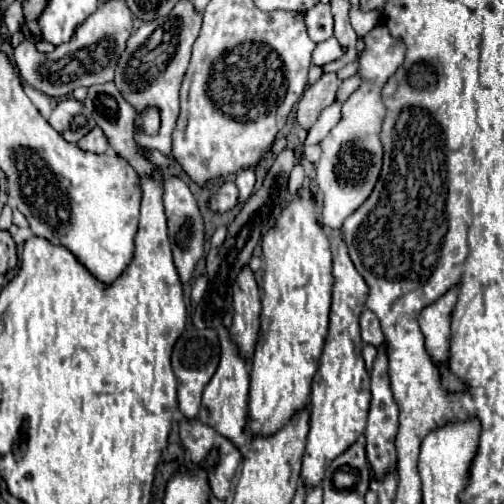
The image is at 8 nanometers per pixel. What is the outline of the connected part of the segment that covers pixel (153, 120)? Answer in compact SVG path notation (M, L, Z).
M147 109L147 113L137 115L135 125L143 125L147 133L155 133L155 129L159 129L159 113L155 113L155 109Z

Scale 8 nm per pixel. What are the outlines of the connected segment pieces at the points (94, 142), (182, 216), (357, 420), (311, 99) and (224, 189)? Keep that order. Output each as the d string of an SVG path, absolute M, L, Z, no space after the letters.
M95 127L91 133L87 133L77 145L83 151L91 151L91 153L105 153L105 151L109 151L109 141L107 141L105 133L99 127Z
M165 177L163 179L163 205L165 205L167 223L169 223L169 237L171 237L175 267L179 271L181 281L187 283L193 275L195 263L203 255L203 217L199 213L197 201L191 195L189 187L179 177Z
M341 243L337 249L337 257L333 261L329 331L325 337L319 369L313 379L313 391L309 403L309 433L307 433L307 447L301 465L301 479L307 489L319 485L327 465L343 451L347 451L365 431L369 401L371 401L369 373L361 357L363 341L359 329L359 313L365 309L365 299L367 299L367 285L363 277L357 273L357 269L353 267L347 247Z
M323 73L317 83L309 85L299 99L297 105L297 123L303 129L309 129L315 123L315 117L319 117L321 109L331 105L335 101L337 87L341 85L341 79L335 73Z
M233 181L221 183L221 187L207 199L207 207L213 213L227 213L237 205L237 189Z

